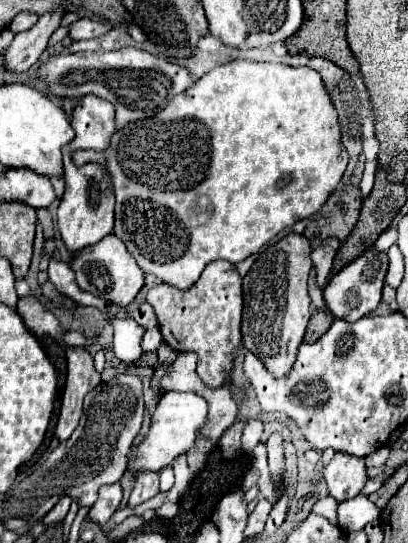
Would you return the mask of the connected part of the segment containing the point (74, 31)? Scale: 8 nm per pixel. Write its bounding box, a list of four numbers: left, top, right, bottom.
[69,18,111,40]

